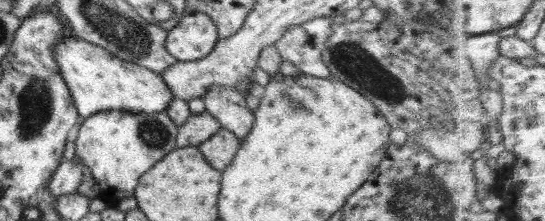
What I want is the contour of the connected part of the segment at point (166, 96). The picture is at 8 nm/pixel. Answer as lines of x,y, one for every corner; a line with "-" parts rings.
63,37
53,49
53,59
71,92
78,115
87,118
105,110
121,112
159,113
173,101
173,92
165,85
160,73
125,62
111,55
107,49
84,39

